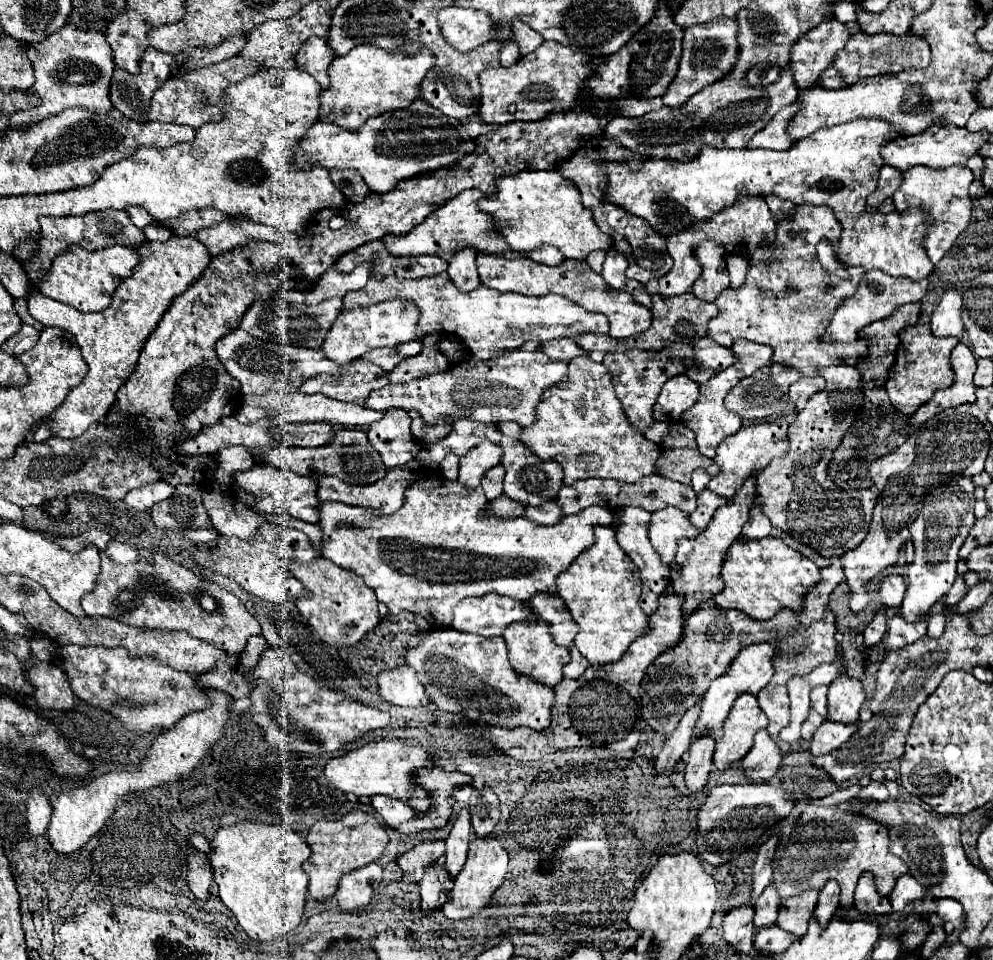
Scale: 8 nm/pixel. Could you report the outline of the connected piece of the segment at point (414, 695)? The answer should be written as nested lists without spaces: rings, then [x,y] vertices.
[[[410,666],[398,670],[382,670],[378,674],[378,692],[386,702],[398,706],[426,706],[424,686]]]

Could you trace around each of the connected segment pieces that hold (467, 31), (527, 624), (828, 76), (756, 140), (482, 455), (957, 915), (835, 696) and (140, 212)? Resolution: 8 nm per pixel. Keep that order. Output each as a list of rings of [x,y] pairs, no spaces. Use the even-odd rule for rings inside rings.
[[[456,6],[440,10],[438,26],[444,40],[460,52],[474,50],[492,38],[498,38],[498,40],[512,38],[510,26],[496,24],[486,12],[464,10]],[[496,28],[500,32],[494,32]]]
[[[524,620],[524,622],[514,622],[504,630],[504,640],[508,644],[508,656],[510,664],[518,674],[526,674],[546,686],[556,686],[564,676],[562,676],[562,666],[570,662],[568,650],[562,646],[554,644],[552,636],[548,634],[548,628],[540,622],[534,620]]]
[[[828,68],[828,70],[824,70],[824,74],[820,76],[820,86],[824,86],[824,88],[844,88],[846,84],[840,80],[838,70]]]
[[[796,104],[786,106],[784,110],[780,110],[762,130],[758,130],[752,136],[752,142],[748,142],[746,148],[768,148],[768,150],[788,150],[794,142],[790,138],[786,138],[784,128],[788,124],[788,120],[796,114]]]
[[[484,442],[484,446],[474,446],[466,456],[460,458],[460,468],[458,468],[458,482],[476,488],[480,484],[482,474],[500,464],[502,460],[502,450],[496,450],[492,442]]]
[[[942,898],[942,900],[938,900],[936,914],[938,914],[944,922],[952,922],[952,924],[964,922],[964,908],[962,908],[960,902],[956,902],[954,898]]]
[[[840,676],[828,686],[828,720],[852,724],[858,722],[858,712],[866,702],[866,692],[860,680]]]
[[[130,206],[126,212],[128,212],[128,216],[130,216],[132,224],[134,224],[134,226],[138,226],[138,228],[144,228],[146,224],[150,224],[150,222],[152,222],[152,216],[150,216],[142,206]]]

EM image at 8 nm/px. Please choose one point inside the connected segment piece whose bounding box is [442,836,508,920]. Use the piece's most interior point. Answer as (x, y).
(485, 868)

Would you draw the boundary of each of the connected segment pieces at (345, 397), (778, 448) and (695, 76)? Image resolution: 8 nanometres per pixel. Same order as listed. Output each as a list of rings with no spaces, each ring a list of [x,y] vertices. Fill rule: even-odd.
[[[355,360],[342,366],[342,370],[336,374],[318,374],[316,378],[306,380],[300,386],[300,392],[322,392],[328,398],[362,406],[366,404],[366,398],[372,390],[384,388],[386,384],[390,384],[388,372],[384,372],[374,363]]]
[[[780,418],[778,422],[762,422],[762,424],[742,426],[736,434],[728,436],[718,446],[718,452],[714,456],[716,464],[720,466],[720,474],[710,478],[708,490],[718,494],[718,496],[732,498],[736,494],[736,490],[742,486],[742,482],[752,472],[760,472],[762,468],[768,466],[768,462],[772,458],[778,458],[778,456],[782,456],[786,452],[786,430],[788,430],[788,420]]]
[[[714,18],[704,24],[688,26],[682,38],[682,56],[676,78],[670,82],[666,94],[662,96],[666,106],[680,106],[692,94],[700,92],[704,86],[720,80],[724,74],[730,72],[732,64],[736,62],[736,20],[734,18]]]

